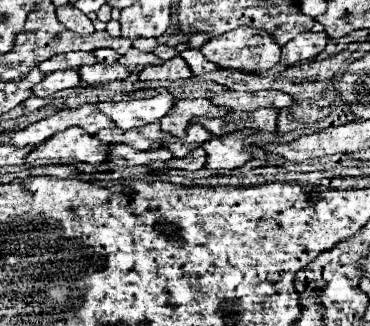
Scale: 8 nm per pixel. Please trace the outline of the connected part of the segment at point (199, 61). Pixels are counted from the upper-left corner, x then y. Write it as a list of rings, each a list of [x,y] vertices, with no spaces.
[[[184,50],[184,52],[180,52],[180,56],[186,60],[186,64],[190,66],[190,70],[192,70],[194,76],[200,76],[200,74],[204,74],[204,72],[210,72],[210,70],[216,70],[216,68],[218,68],[216,64],[208,62],[208,60],[200,54],[200,50]]]

